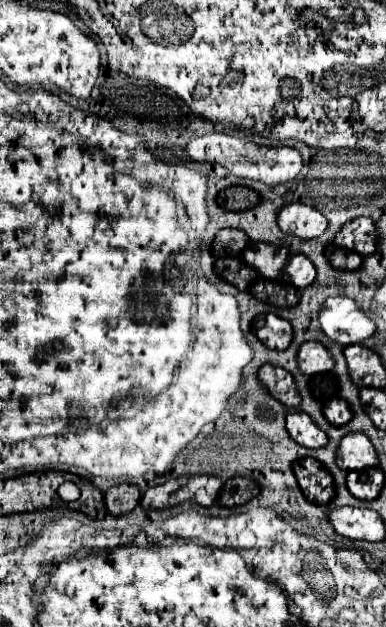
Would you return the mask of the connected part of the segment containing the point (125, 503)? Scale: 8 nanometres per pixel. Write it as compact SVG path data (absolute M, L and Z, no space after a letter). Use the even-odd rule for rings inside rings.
M120 484L114 488L108 488L104 492L104 504L108 514L112 516L122 516L134 510L134 506L140 500L140 490L130 484Z

